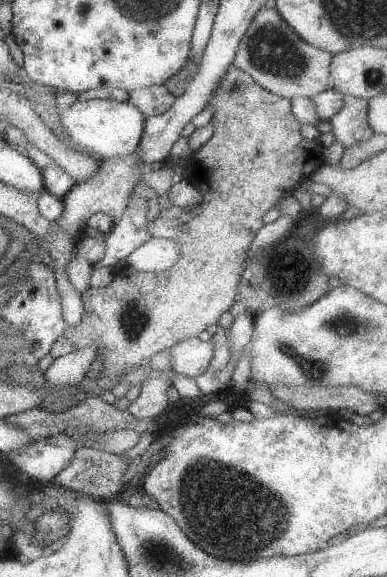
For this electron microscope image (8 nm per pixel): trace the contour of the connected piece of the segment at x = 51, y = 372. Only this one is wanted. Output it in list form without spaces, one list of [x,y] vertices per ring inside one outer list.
[[[84,347],[84,349],[74,349],[66,355],[56,358],[46,369],[44,377],[46,381],[54,385],[75,386],[86,378],[86,373],[97,359],[96,347]]]

